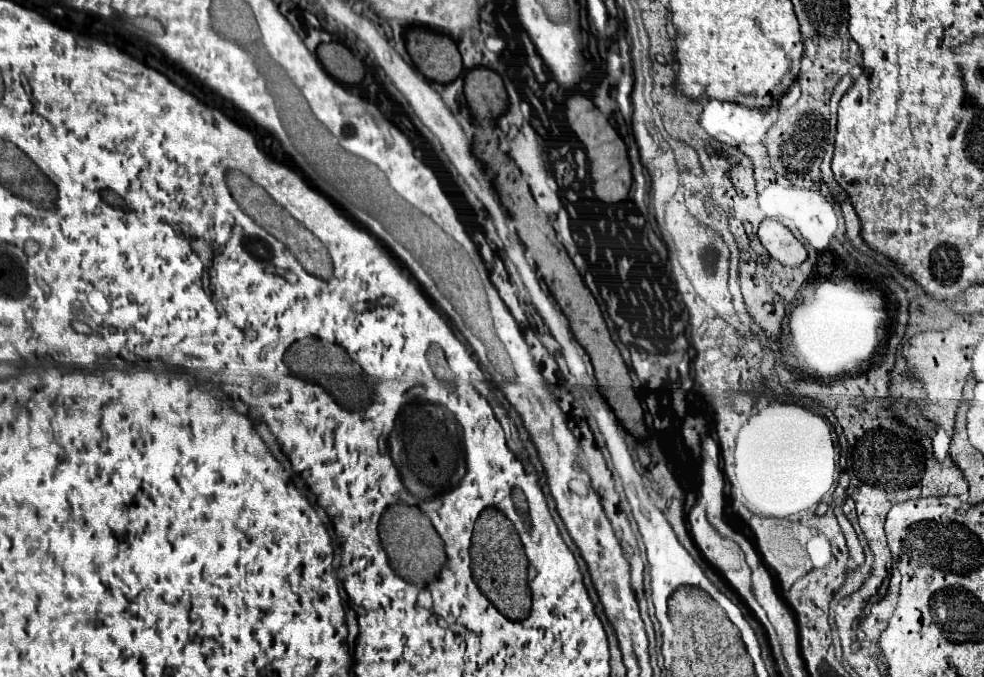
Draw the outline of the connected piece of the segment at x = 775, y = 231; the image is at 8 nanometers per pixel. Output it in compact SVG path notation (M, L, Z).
M773 219L761 221L757 229L757 237L761 245L767 249L769 257L777 259L781 265L799 267L807 259L805 247L793 237L793 233L785 225Z

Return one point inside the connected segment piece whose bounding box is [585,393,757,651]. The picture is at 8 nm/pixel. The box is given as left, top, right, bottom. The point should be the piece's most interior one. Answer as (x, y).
(672, 567)

